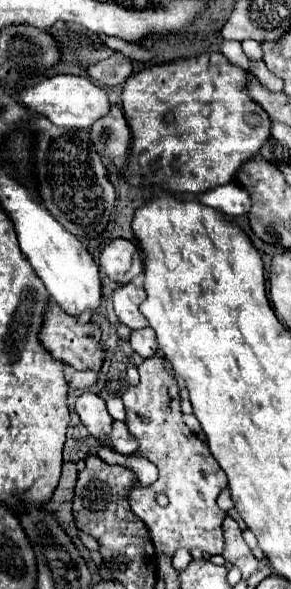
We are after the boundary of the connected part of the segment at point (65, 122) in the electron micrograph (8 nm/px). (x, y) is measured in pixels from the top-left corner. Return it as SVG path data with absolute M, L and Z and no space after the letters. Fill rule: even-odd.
M55 75L49 77L29 89L19 91L19 99L33 111L45 115L49 121L53 121L59 127L67 129L89 129L99 117L105 117L111 109L109 97L105 89L89 81L87 77L79 75Z

